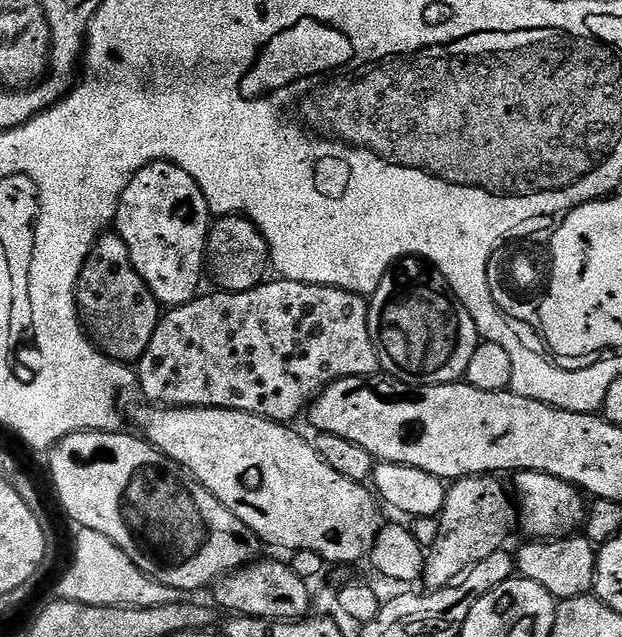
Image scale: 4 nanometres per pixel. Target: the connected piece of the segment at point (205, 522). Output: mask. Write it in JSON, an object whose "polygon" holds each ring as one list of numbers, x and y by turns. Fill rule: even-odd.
{"polygon":[[124,430,118,432,75,432,51,449,52,484,56,487,56,496,60,499,65,514,76,523,76,526,89,528,106,538,110,538,110,542,119,546,147,576,152,577,159,584,176,588,181,594,196,592,199,588,206,587,208,583,211,585,213,582,253,563,261,555,259,552,260,548,262,549,262,541,254,534,254,530,250,530,250,526,246,526,246,522,242,522,237,516,230,514,230,510,226,510,226,506,222,506,222,502,218,502,218,498,214,498,214,494,210,494,210,490,206,490,206,486,199,484,187,468,174,462,166,454,159,452,147,439,141,438,139,440,138,437,127,436,126,433,127,431]]}

